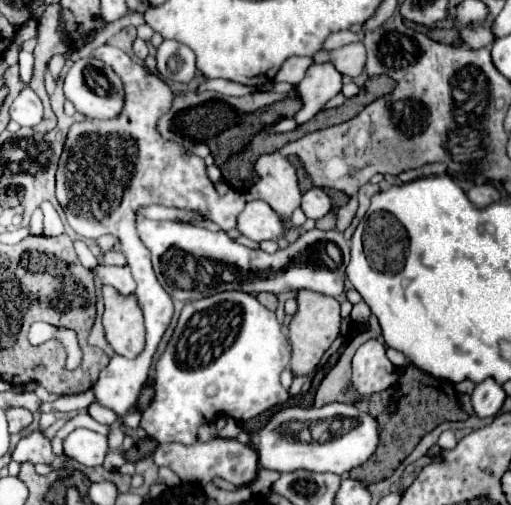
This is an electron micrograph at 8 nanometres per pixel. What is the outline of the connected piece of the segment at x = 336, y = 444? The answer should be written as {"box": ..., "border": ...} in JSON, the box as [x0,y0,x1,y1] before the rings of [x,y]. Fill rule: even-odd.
{"box":[256,403,378,475],"border":[[[330,403],[324,407],[286,407],[278,411],[276,415],[272,415],[272,419],[256,435],[256,451],[258,451],[260,467],[280,471],[280,473],[306,469],[306,471],[330,471],[330,473],[342,475],[344,471],[350,471],[362,465],[374,453],[376,445],[378,445],[376,419],[370,417],[368,413],[360,413],[354,405],[346,405],[346,403]],[[318,419],[330,419],[330,421],[334,419],[334,433],[338,435],[326,443],[318,443],[318,441],[302,443],[302,441],[288,441],[286,437],[278,433],[278,427],[282,423],[291,420],[305,423],[318,421]]]}

